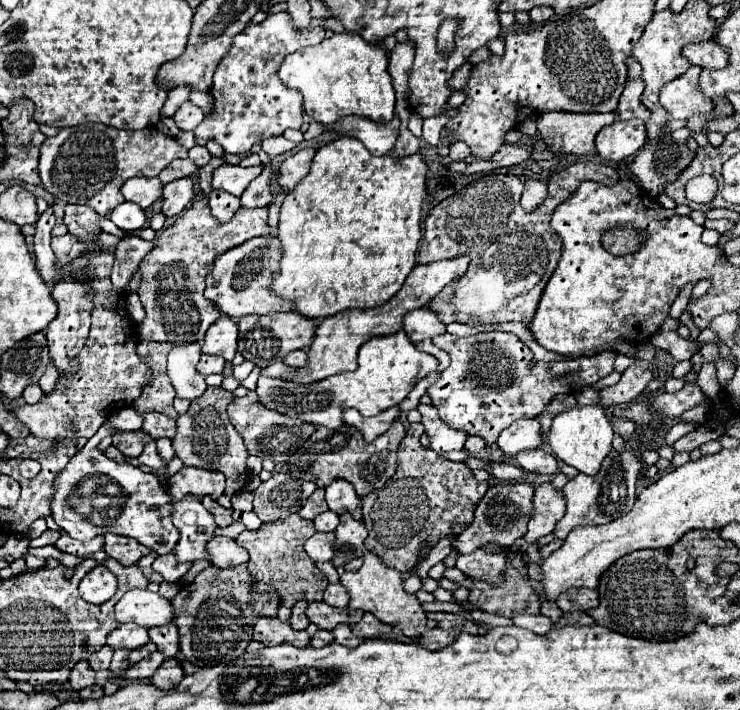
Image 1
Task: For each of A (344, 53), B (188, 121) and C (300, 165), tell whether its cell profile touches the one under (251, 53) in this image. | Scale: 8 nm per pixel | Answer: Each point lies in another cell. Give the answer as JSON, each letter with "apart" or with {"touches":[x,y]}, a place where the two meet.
{"A":{"touches":[289,87]},"B":{"touches":[200,124]},"C":"apart"}

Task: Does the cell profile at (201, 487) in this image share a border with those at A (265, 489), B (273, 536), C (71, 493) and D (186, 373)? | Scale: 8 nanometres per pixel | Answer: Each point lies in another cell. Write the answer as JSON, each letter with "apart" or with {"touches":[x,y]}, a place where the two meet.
{"A":"apart","B":"apart","C":{"touches":[167,491]},"D":"apart"}

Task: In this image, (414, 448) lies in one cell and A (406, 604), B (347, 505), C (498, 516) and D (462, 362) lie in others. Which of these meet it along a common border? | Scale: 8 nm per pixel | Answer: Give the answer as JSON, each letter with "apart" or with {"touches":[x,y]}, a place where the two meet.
{"A":{"touches":[386,563]},"B":{"touches":[361,507]},"C":{"touches":[476,504]},"D":"apart"}

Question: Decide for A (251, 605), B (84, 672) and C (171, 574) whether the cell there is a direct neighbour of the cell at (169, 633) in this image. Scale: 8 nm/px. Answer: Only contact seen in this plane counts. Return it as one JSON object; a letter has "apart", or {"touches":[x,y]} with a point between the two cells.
{"A":{"touches":[177,636]},"B":"apart","C":"apart"}

